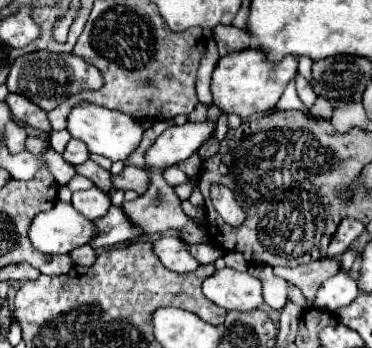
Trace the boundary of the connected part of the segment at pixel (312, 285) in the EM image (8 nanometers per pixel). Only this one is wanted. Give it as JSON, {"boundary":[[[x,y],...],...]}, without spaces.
{"boundary":[[[318,259],[318,261],[312,261],[312,263],[306,263],[302,267],[276,267],[274,273],[290,283],[294,283],[302,293],[304,297],[308,299],[308,303],[312,305],[314,301],[314,295],[318,291],[318,287],[332,275],[340,273],[340,261],[338,259]]]}

